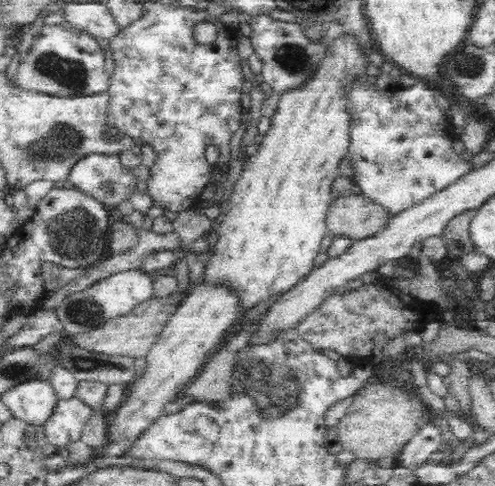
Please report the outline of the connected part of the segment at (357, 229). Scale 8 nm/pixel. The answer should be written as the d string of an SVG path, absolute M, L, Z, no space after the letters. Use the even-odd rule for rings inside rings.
M353 193L331 197L326 205L325 216L328 232L351 239L370 236L390 218L370 199Z

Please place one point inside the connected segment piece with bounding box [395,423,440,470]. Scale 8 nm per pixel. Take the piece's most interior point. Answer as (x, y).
(416, 450)

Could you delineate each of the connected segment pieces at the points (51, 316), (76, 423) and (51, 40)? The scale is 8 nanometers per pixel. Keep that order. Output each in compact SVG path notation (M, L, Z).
M44 309L30 315L24 326L4 343L6 350L24 348L37 344L42 337L53 333L64 332L57 318L56 311L44 312Z
M76 395L57 397L52 414L44 423L48 437L61 448L67 443L79 440L83 426L97 410Z
M67 22L44 25L31 44L30 51L16 76L16 86L30 92L59 97L82 96L109 88L109 74L95 37Z

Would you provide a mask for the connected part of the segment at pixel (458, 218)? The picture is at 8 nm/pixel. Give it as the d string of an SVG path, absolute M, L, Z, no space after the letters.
M468 209L452 218L441 234L446 256L462 259L464 254L477 251L476 243L472 239L471 225L477 218L478 209Z

